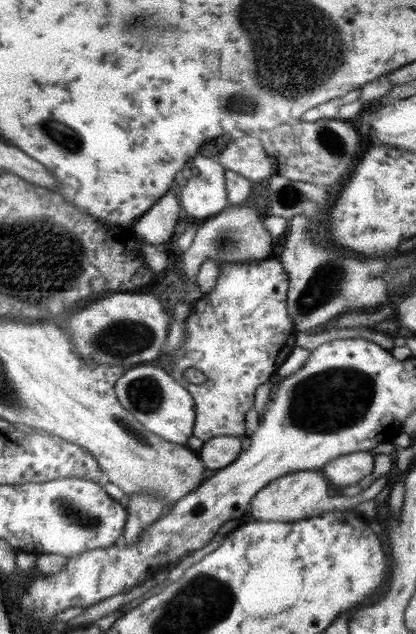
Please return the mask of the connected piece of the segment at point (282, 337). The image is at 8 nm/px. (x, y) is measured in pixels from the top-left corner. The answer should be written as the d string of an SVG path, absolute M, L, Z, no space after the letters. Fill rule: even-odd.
M273 256L263 260L222 263L220 269L213 291L192 303L192 313L184 321L188 338L180 347L185 353L175 361L170 374L192 394L196 412L193 435L202 441L214 436L241 437L248 434L245 417L253 406L256 388L276 373L296 346L297 331L287 310L289 277L281 261ZM188 367L199 369L208 380L198 385L188 382L184 378L184 371Z

